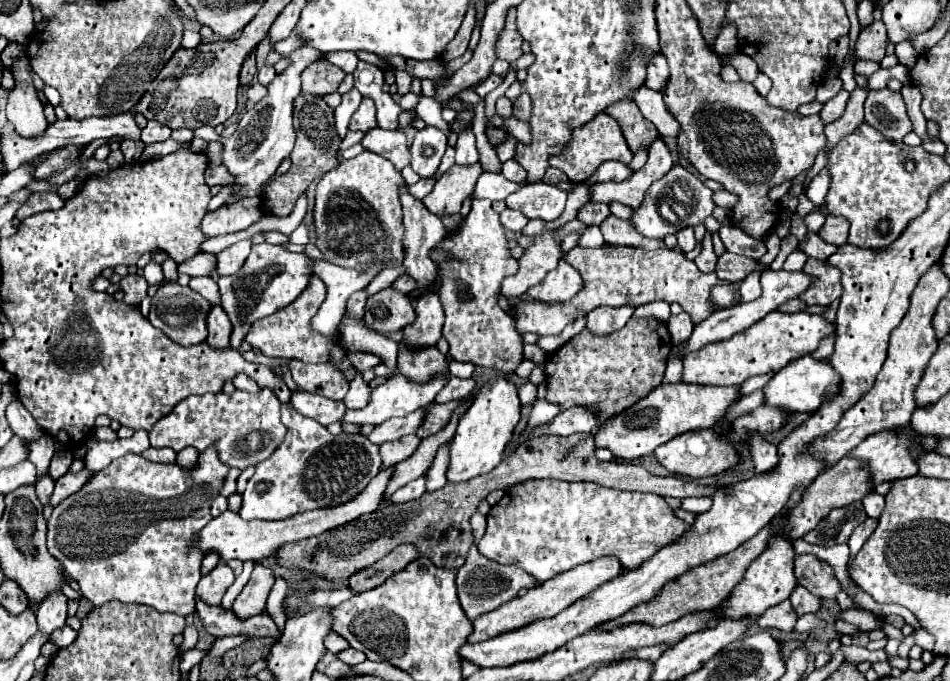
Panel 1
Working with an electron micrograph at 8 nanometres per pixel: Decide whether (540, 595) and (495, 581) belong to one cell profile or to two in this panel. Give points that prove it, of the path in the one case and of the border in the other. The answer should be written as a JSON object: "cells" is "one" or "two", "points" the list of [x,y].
{"cells":"two","points":[[529,588],[535,587],[537,584]]}

